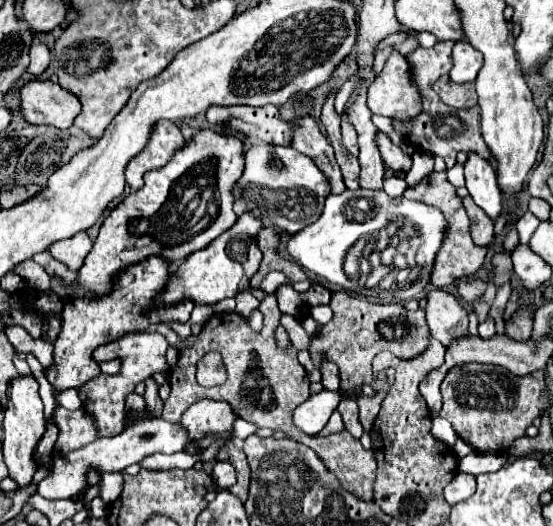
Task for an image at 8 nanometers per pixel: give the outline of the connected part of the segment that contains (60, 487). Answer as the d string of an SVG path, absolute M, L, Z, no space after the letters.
M143 419L131 423L123 433L109 439L95 439L81 449L75 449L67 455L55 455L51 463L51 473L39 483L39 495L45 499L73 499L79 497L87 487L87 473L95 467L99 473L107 471L123 471L125 467L139 463L141 459L153 453L177 453L183 451L189 443L187 431L179 429L179 425L169 423L165 419Z

